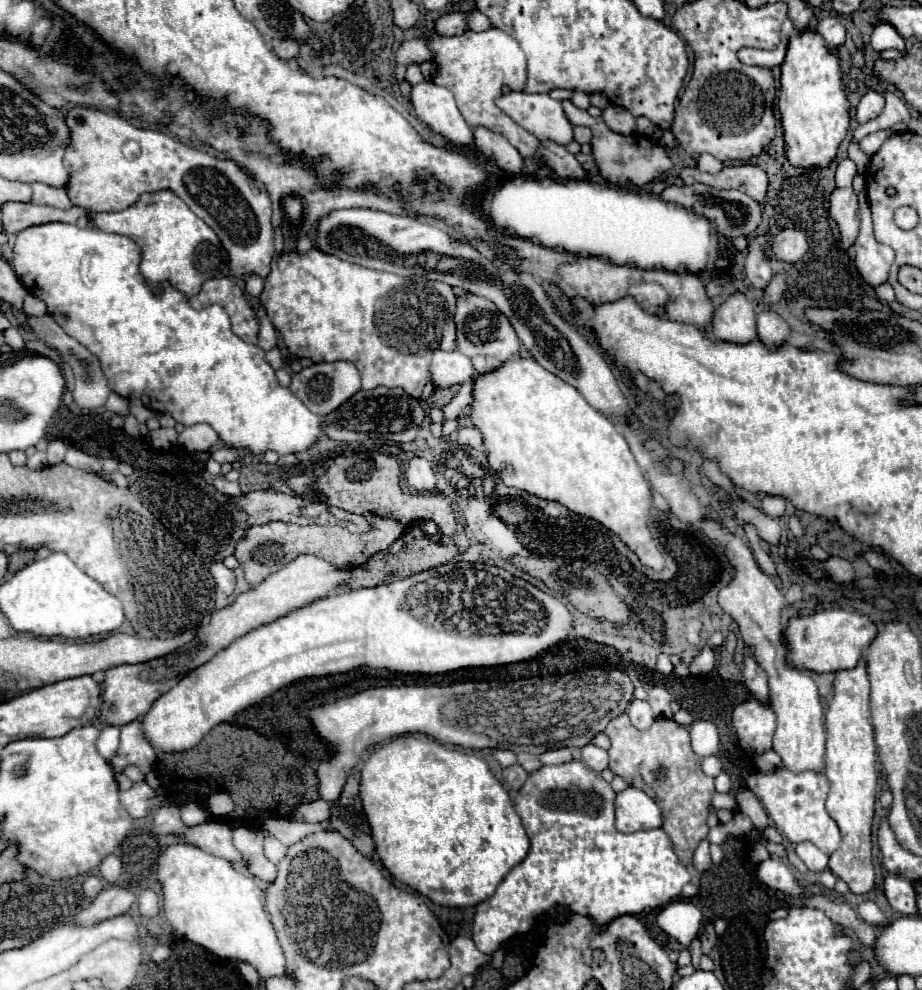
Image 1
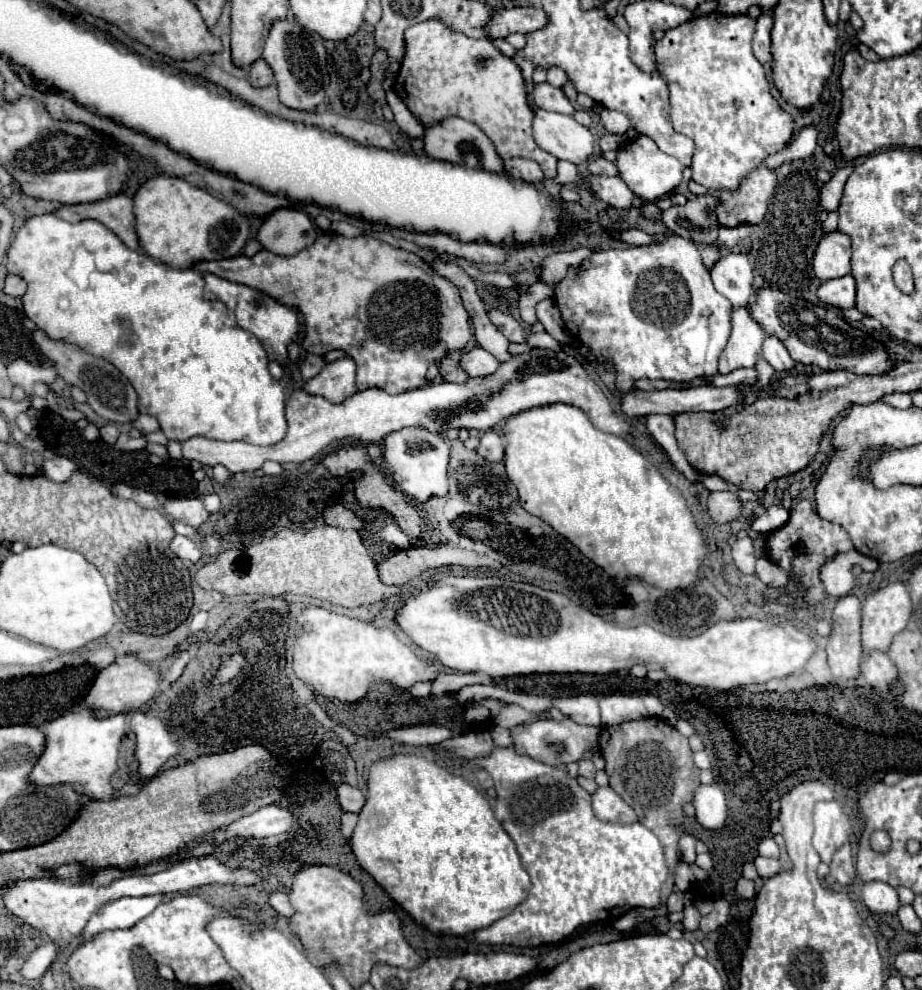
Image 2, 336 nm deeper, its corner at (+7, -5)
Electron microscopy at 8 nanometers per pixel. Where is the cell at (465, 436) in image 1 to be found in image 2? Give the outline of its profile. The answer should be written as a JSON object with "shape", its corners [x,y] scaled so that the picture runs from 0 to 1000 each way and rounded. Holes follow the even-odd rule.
{"shape":[[[528,435],[522,439],[522,447],[517,452],[517,458],[522,462],[526,462],[528,466],[537,468],[537,466],[546,466],[548,462],[548,445],[543,439],[539,439],[537,435]]]}

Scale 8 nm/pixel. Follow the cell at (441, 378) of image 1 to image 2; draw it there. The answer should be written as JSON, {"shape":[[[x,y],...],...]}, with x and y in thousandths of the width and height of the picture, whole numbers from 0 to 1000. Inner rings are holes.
{"shape":[[[515,351],[511,355],[504,355],[498,367],[500,367],[500,371],[504,373],[504,377],[509,381],[526,381],[526,379],[533,379],[543,369],[530,355],[526,355],[522,351]]]}

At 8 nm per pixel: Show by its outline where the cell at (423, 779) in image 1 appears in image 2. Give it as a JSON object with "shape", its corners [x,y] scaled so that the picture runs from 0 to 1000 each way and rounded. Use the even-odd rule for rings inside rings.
{"shape":[[[444,761],[405,771],[398,799],[398,811],[389,821],[389,831],[381,845],[383,862],[389,874],[452,934],[467,942],[502,946],[535,934],[572,908],[576,890],[565,876],[556,847],[535,825],[528,807],[511,791],[483,779],[459,763]]]}

